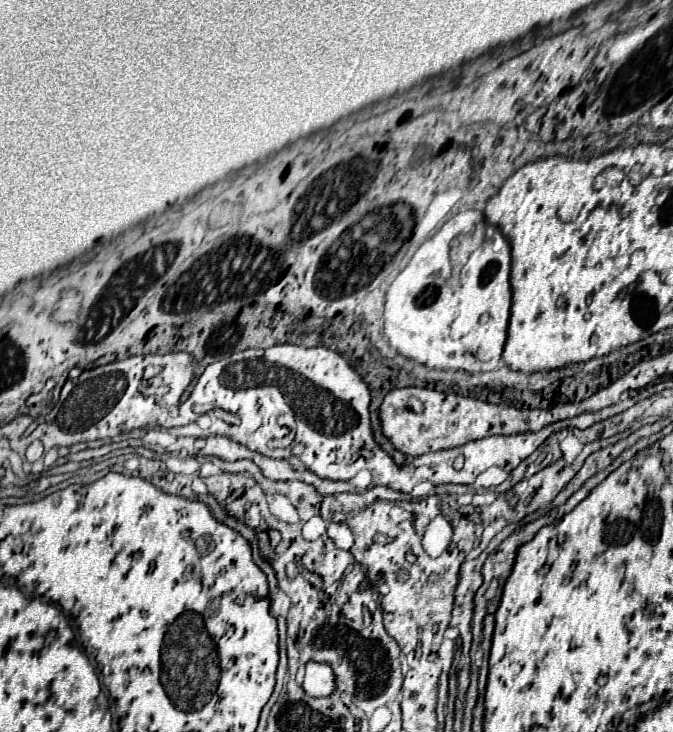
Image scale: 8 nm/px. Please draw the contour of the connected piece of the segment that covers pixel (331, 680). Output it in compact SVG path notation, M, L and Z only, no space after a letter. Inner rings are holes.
M309 661L305 671L303 689L309 697L327 697L335 689L335 675L327 663Z

